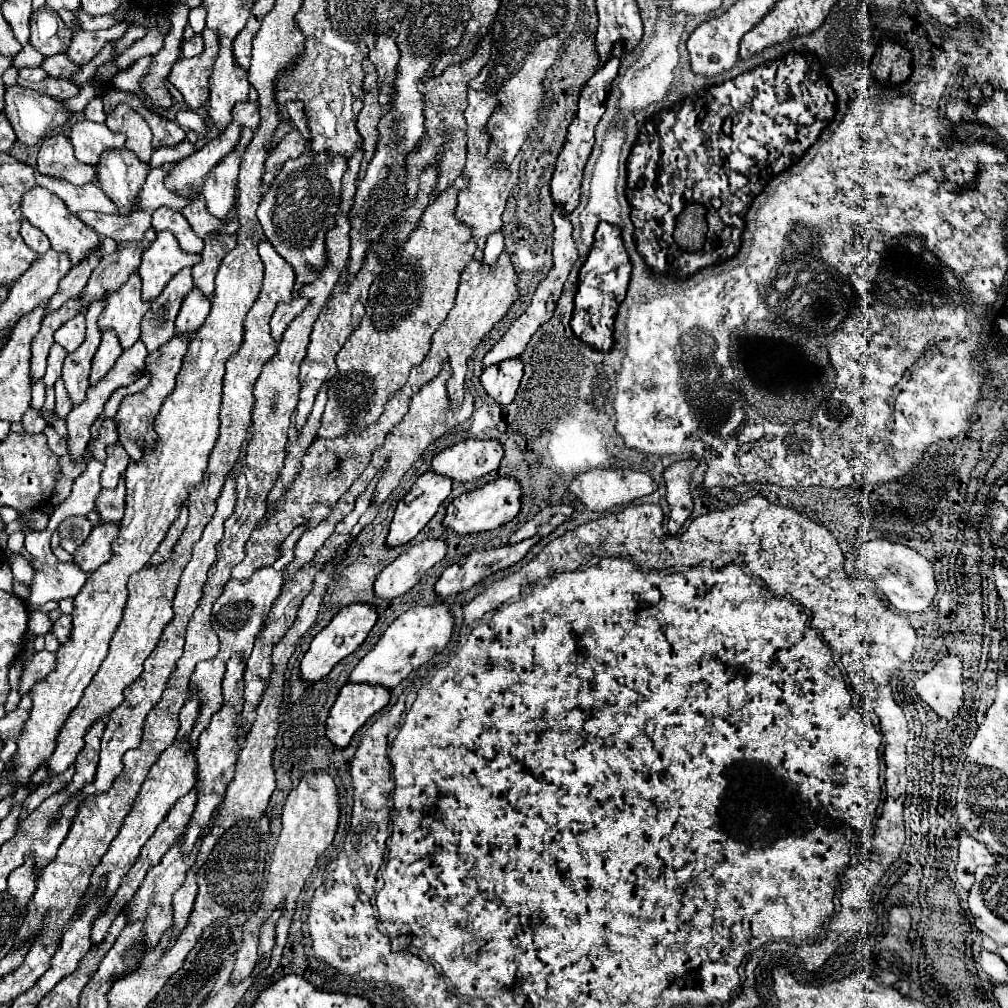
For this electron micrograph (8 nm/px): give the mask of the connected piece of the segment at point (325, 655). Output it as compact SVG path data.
M355 603L355 605L349 605L345 609L341 609L333 619L331 623L315 635L315 639L311 641L311 647L309 651L305 653L303 661L301 661L301 679L305 683L317 683L321 681L323 677L327 677L327 673L341 661L345 659L349 653L353 653L367 637L367 633L371 631L371 627L375 625L375 619L377 619L377 613L373 607L369 605L363 605L363 603Z

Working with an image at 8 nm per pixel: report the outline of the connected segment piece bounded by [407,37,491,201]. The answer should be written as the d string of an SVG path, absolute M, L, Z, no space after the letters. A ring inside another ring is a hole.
M489 37L481 39L481 43L479 43L479 47L471 59L463 61L461 65L449 65L441 75L429 77L427 87L421 87L423 101L425 101L425 135L423 135L417 151L409 153L409 159L407 159L409 161L409 165L407 165L407 187L411 187L409 189L411 201L415 201L419 175L425 167L429 167L429 163L439 161L437 163L439 181L431 192L430 201L433 201L435 195L453 185L453 181L462 174L467 153L467 125L465 117L463 117L463 111L467 107L467 83L473 77L477 77L481 67L487 63L489 47L491 47L491 39Z

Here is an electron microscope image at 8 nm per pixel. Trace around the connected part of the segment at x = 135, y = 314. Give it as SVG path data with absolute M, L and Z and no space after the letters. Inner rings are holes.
M133 273L121 289L109 293L107 307L99 317L99 327L101 331L115 329L123 349L129 349L139 339L139 323L147 309L149 303L141 299L139 273Z

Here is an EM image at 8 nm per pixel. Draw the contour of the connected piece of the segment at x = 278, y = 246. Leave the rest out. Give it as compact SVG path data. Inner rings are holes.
M307 145L301 157L285 161L281 173L269 185L269 191L263 193L257 209L259 223L275 251L293 267L295 287L313 281L313 277L317 277L315 273L321 273L321 267L327 265L325 235L335 225L335 213L341 203L341 177L345 169L347 157L313 153L311 145Z

